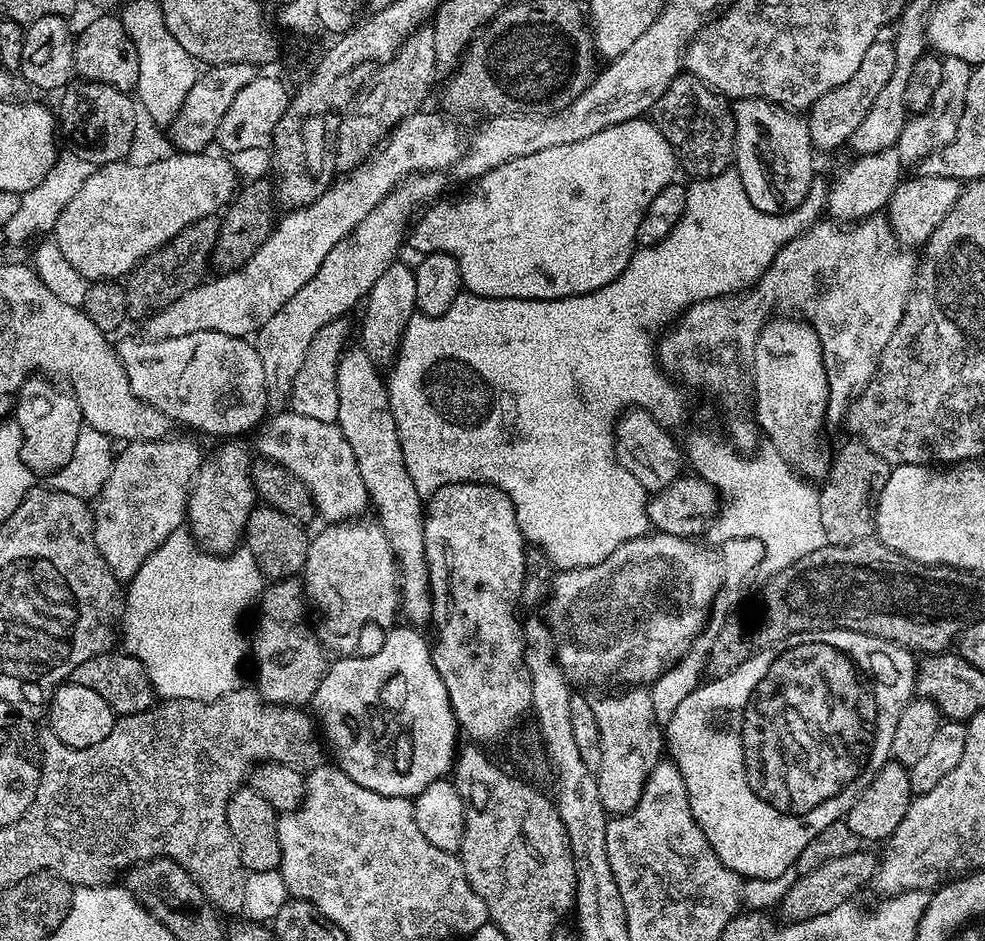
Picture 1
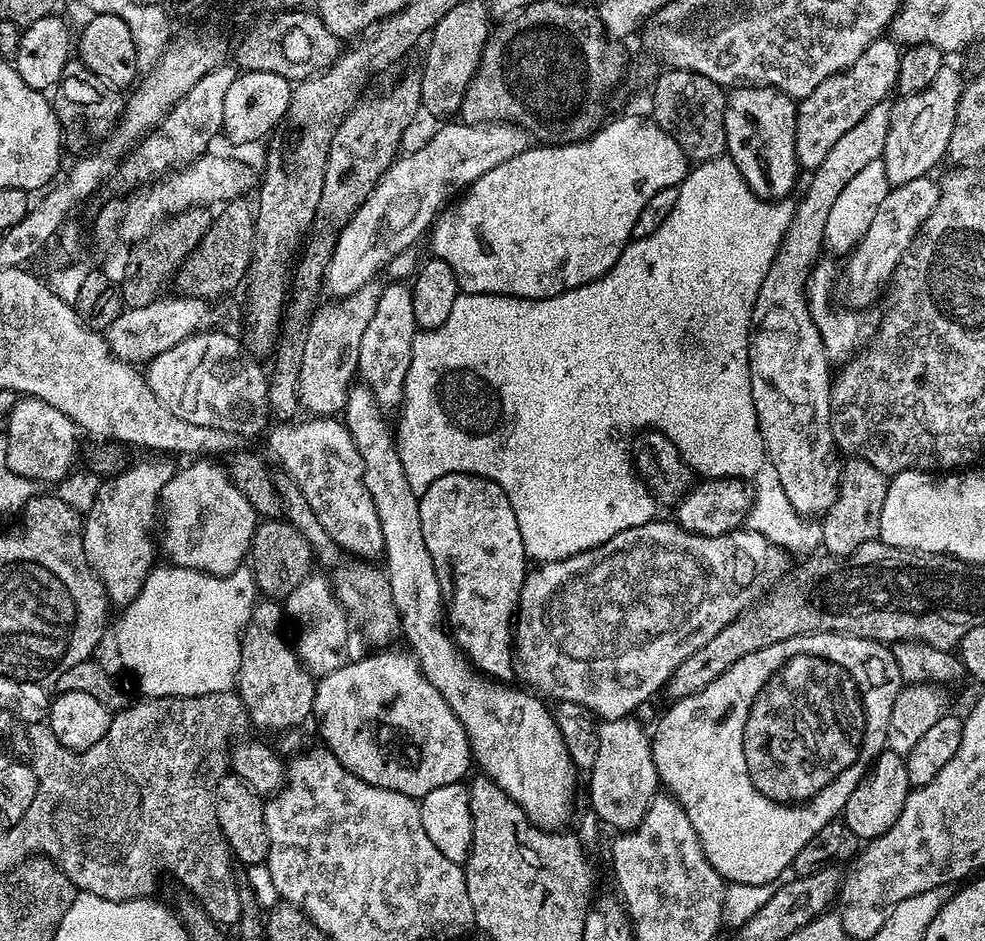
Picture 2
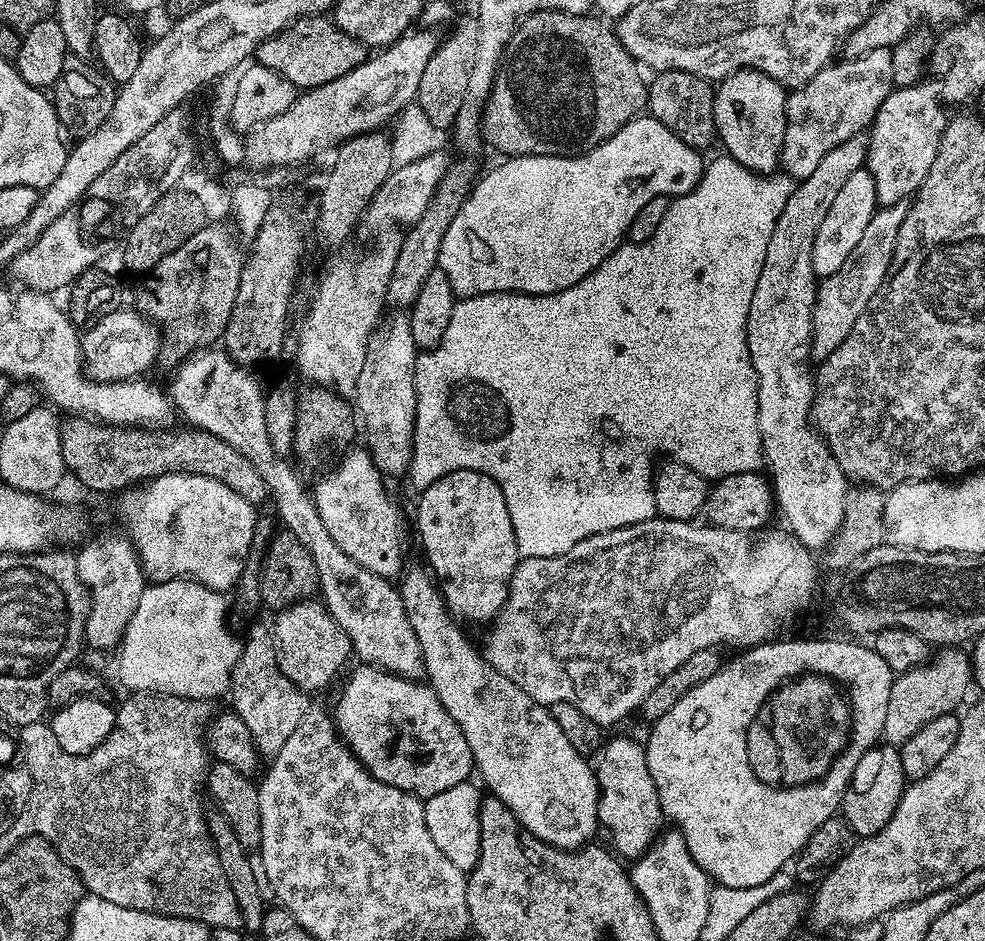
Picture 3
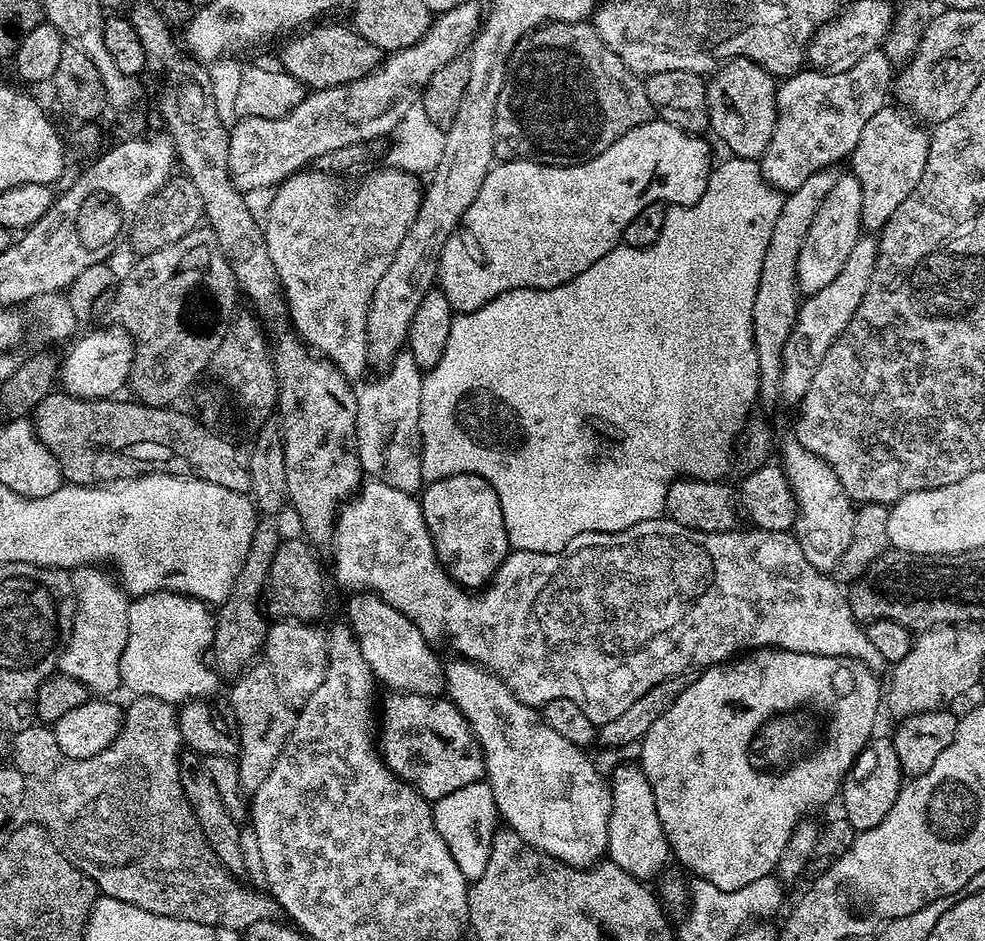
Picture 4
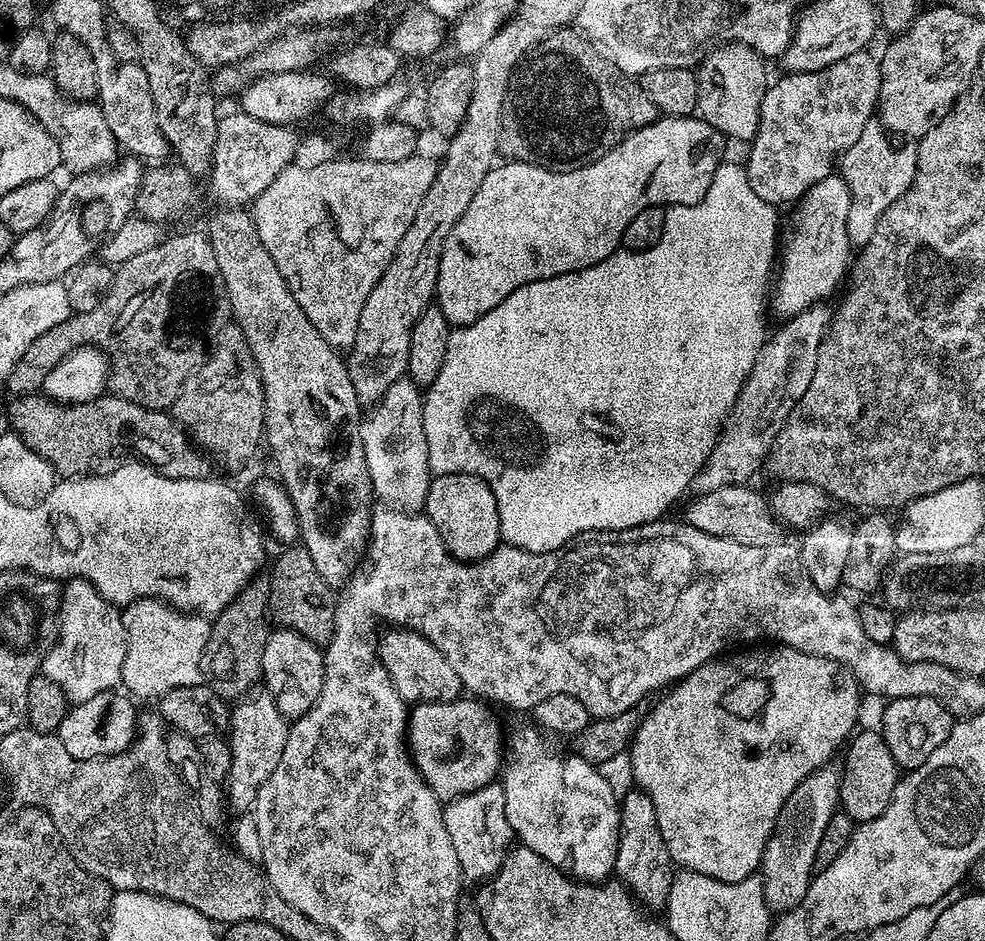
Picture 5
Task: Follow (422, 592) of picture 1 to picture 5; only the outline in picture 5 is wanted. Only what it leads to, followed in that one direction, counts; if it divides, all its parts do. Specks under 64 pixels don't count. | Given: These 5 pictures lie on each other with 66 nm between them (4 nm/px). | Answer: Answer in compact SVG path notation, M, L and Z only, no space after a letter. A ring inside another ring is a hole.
M535 727L532 728L518 733L513 738L512 745L509 748L507 745L506 763L502 768L506 816L513 833L523 847L534 850L534 854L546 858L546 862L550 862L556 868L567 869L575 879L589 884L607 881L616 871L621 809L618 794L616 798L611 782L600 773L603 771L598 770L597 765L588 764L581 756L575 754L560 757L543 740L545 737Z

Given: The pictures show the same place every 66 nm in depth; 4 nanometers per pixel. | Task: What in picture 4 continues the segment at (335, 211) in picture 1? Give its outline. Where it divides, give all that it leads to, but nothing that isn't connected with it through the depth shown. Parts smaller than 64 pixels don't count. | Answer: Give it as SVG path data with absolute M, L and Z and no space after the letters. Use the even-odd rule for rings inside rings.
M111 326L100 328L89 336L84 336L68 352L68 357L62 360L58 368L58 380L63 391L69 396L80 400L102 400L112 398L116 392L128 383L128 375L132 369L132 354L134 345L131 334L125 328Z

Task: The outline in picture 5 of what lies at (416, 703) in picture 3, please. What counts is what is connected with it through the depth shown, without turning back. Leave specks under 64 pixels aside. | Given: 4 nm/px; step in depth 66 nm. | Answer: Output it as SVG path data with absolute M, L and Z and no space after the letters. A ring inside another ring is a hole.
M461 698L445 704L418 704L409 711L406 733L406 751L423 780L434 790L441 801L455 800L482 786L493 783L502 768L502 744L500 748L500 728L492 721L492 716L476 698Z

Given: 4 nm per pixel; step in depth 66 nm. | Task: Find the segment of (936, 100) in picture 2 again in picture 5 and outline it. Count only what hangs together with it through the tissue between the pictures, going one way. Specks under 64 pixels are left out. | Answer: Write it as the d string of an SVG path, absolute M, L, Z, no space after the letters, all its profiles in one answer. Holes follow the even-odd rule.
M869 122L861 137L843 149L838 160L838 175L849 188L849 213L846 216L846 234L852 246L863 246L870 242L874 226L882 214L912 184L916 173L916 149L892 148L889 133L883 124Z

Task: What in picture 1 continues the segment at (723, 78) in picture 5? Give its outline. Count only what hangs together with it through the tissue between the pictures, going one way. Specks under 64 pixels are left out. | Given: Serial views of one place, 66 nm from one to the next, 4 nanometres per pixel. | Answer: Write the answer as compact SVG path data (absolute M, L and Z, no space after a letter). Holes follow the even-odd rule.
M762 98L737 100L732 104L732 113L736 127L734 170L740 175L746 198L766 214L781 216L784 212L795 212L808 197L814 179L814 149L807 119L783 104Z

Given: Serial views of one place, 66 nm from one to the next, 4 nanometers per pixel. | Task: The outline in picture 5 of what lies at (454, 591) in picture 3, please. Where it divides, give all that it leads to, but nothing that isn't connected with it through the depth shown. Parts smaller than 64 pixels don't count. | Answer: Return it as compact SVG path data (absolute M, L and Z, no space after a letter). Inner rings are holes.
M442 472L431 477L429 494L423 511L428 520L434 522L444 547L458 560L475 562L501 543L498 506L490 486L474 474Z

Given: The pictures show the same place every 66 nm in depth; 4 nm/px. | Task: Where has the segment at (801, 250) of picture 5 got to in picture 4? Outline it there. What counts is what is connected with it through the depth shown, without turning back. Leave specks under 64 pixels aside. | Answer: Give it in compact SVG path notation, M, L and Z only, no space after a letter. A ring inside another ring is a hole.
M846 172L844 176L839 175L834 189L830 190L823 199L822 206L818 208L810 230L807 231L806 241L802 244L796 271L796 280L799 282L801 293L812 295L827 283L834 282L835 275L850 258L850 253L862 234L861 212L861 184L850 172Z

